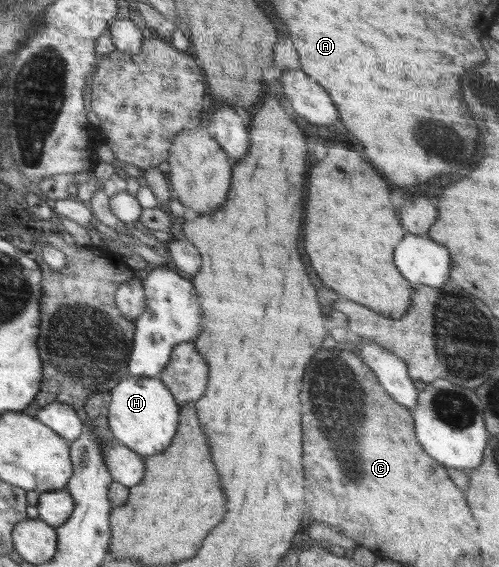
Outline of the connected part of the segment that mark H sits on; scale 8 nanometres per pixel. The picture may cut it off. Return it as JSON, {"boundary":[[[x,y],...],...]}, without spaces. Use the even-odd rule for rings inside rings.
{"boundary":[[[131,376],[131,378],[120,380],[119,384],[109,393],[111,394],[111,402],[108,408],[107,425],[111,435],[120,443],[133,449],[133,452],[142,457],[162,453],[171,444],[179,426],[180,406],[176,403],[172,392],[159,377]]]}

